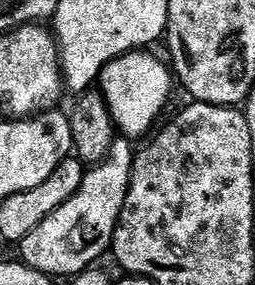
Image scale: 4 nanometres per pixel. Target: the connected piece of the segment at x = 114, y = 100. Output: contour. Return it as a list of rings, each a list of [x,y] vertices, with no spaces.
[[[140,48],[112,59],[100,71],[97,79],[98,89],[103,95],[116,131],[128,140],[136,140],[142,134],[150,135],[151,125],[158,120],[159,113],[166,108],[167,101],[171,98],[173,74],[168,63],[147,53],[151,52]]]

